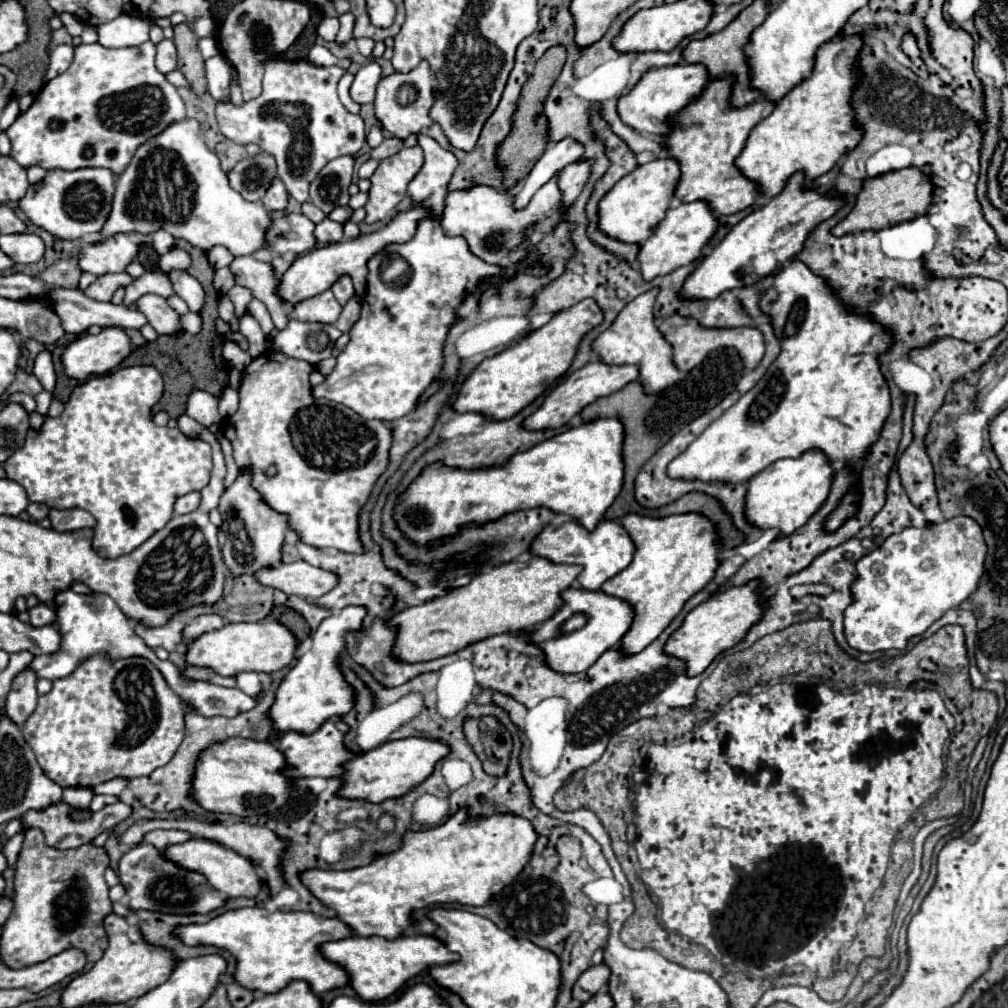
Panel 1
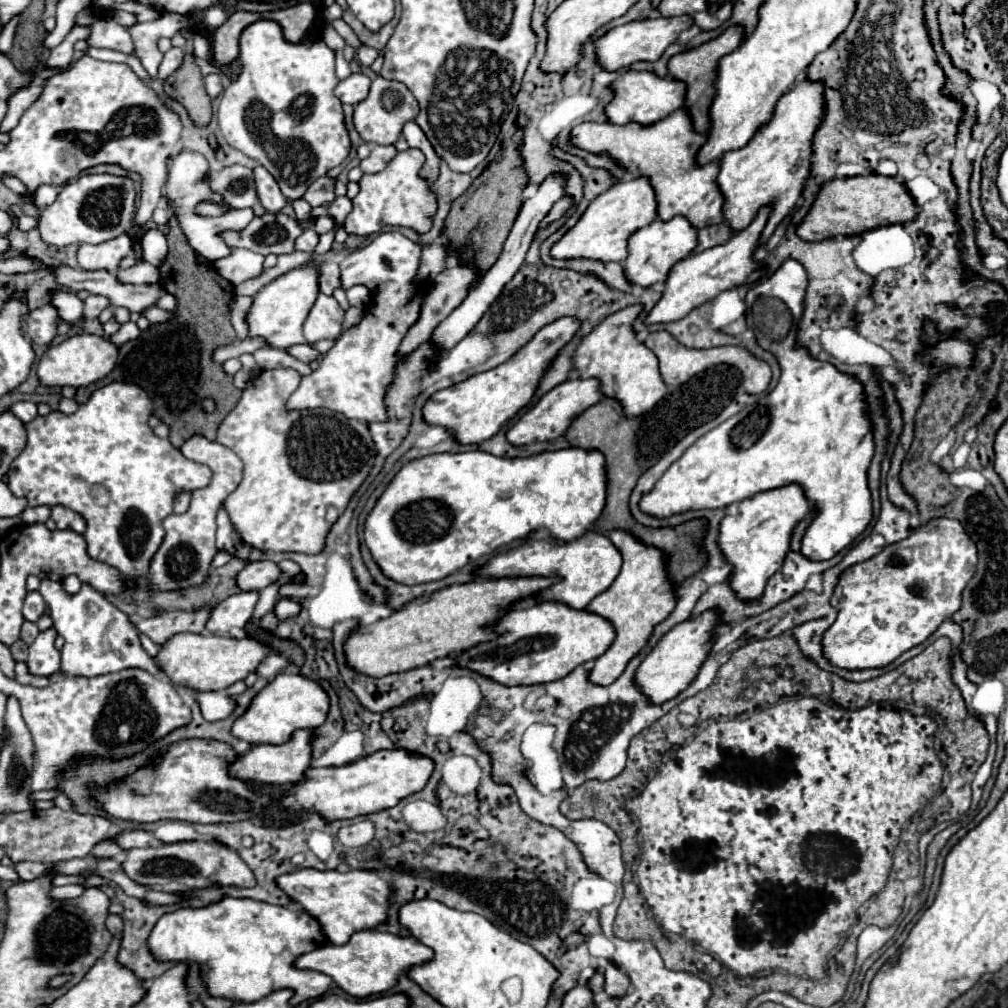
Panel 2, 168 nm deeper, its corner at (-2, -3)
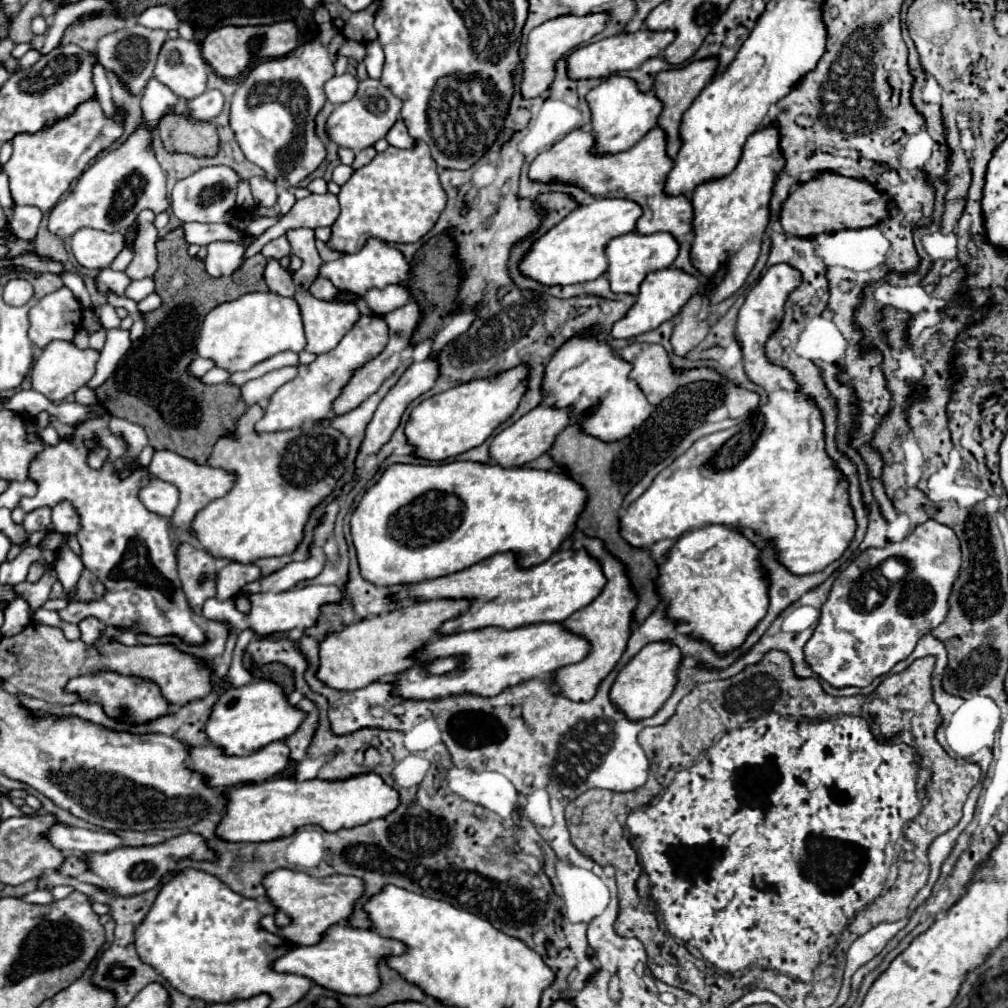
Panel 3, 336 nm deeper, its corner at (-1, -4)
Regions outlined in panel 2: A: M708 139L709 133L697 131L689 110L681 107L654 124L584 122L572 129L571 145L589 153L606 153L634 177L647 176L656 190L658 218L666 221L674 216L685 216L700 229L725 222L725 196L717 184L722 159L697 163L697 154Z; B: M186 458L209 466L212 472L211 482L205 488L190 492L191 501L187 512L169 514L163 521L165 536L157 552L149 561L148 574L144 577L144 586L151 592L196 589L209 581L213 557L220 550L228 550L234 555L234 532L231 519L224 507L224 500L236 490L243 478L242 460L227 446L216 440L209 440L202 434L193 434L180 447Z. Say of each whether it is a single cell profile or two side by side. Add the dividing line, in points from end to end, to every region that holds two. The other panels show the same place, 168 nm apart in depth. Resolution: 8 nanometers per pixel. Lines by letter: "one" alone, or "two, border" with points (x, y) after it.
A: one
B: two, border (223, 505), (217, 510), (215, 516), (215, 546), (217, 551)

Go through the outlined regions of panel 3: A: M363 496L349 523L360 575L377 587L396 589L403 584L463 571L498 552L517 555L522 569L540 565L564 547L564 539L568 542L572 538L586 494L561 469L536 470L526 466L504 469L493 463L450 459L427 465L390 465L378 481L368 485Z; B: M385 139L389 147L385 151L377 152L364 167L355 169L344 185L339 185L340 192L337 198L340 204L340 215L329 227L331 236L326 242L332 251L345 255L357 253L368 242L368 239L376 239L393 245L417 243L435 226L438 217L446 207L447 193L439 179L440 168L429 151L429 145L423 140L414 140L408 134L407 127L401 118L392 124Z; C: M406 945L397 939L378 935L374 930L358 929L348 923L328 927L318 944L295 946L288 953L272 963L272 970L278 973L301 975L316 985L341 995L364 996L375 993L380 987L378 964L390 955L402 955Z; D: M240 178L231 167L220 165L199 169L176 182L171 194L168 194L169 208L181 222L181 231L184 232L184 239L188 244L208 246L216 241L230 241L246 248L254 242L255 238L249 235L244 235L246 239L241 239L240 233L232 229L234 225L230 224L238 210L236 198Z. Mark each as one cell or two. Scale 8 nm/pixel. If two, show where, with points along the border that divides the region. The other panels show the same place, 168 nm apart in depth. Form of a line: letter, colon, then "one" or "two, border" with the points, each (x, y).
A: one
B: two, border (415, 140), (410, 147), (389, 146)
C: one
D: two, border (181, 223), (197, 221), (204, 223), (226, 222), (229, 224)

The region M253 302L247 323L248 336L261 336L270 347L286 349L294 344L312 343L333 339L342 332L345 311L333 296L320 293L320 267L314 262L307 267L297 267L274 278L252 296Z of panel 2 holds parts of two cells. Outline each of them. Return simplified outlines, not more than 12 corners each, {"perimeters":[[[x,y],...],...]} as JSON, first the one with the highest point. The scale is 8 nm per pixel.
{"perimeters":[[[315,262],[252,296],[248,336],[277,349],[307,343],[319,293]],[[319,293],[302,326],[307,343],[338,337],[345,313]]]}

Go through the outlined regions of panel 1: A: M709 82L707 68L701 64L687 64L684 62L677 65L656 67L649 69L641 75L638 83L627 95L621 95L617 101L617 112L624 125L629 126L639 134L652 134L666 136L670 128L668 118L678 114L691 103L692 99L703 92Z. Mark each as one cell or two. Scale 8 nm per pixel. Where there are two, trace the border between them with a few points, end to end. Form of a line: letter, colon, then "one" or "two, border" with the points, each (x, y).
A: one

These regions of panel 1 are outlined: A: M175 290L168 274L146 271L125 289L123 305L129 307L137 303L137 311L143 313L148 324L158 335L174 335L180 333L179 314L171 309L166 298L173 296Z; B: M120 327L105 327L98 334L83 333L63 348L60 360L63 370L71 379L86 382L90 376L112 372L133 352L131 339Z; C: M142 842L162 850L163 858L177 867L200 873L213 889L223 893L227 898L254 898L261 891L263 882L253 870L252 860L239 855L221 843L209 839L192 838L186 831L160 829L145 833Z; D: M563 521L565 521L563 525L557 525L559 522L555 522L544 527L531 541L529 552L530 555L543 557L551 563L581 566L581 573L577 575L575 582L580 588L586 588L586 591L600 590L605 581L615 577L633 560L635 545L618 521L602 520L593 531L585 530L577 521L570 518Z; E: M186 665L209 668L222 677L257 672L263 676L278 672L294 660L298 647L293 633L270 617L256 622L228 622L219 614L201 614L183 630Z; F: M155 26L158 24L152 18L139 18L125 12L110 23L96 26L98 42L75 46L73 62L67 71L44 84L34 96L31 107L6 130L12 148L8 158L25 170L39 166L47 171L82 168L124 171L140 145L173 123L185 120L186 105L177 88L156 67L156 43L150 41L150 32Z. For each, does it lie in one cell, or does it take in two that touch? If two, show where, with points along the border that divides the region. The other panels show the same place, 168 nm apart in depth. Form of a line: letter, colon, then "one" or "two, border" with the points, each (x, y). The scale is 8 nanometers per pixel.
A: two, border (165, 298), (158, 294), (146, 293), (142, 294), (134, 302)
B: one
C: two, border (192, 838), (164, 846), (161, 849)
D: one
E: two, border (228, 622), (215, 630), (203, 632), (185, 644)
F: two, border (149, 40), (142, 42), (138, 46), (126, 47), (107, 47), (97, 42)

